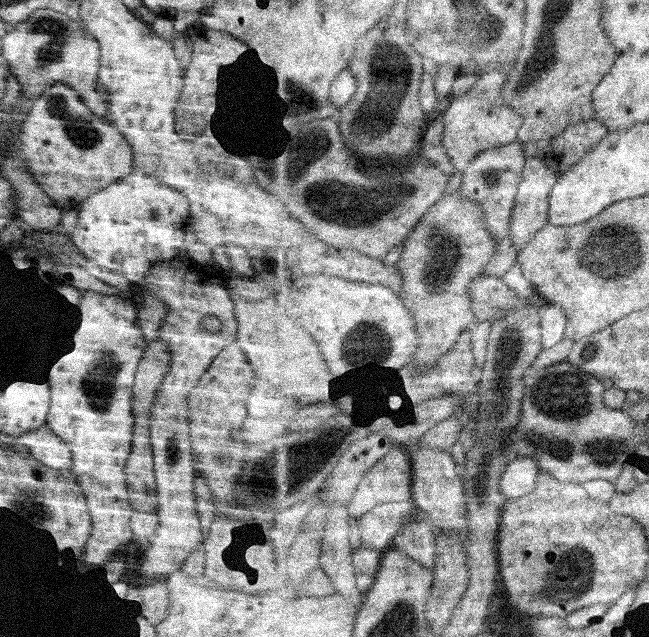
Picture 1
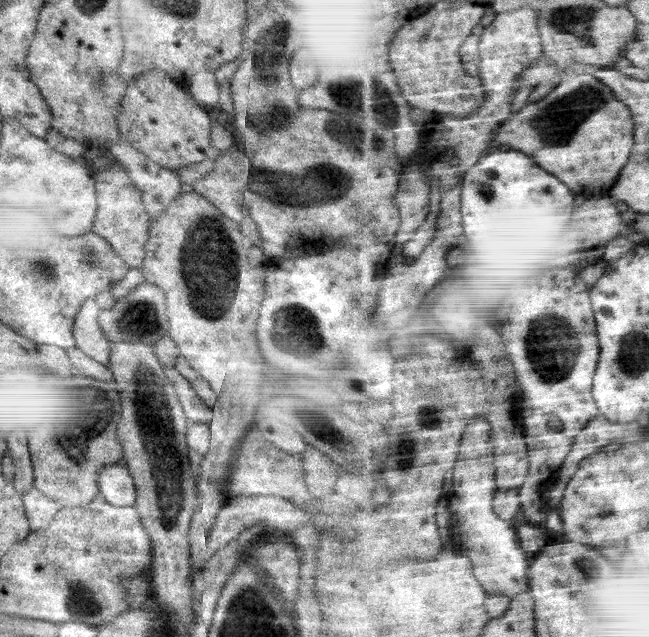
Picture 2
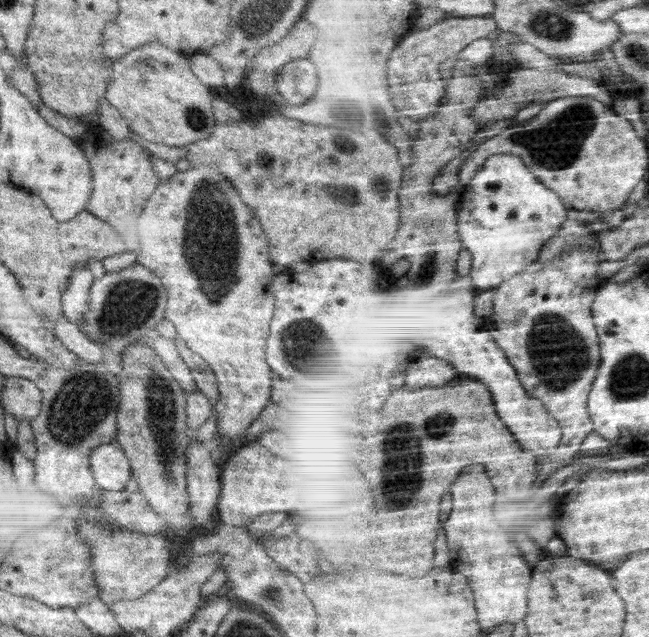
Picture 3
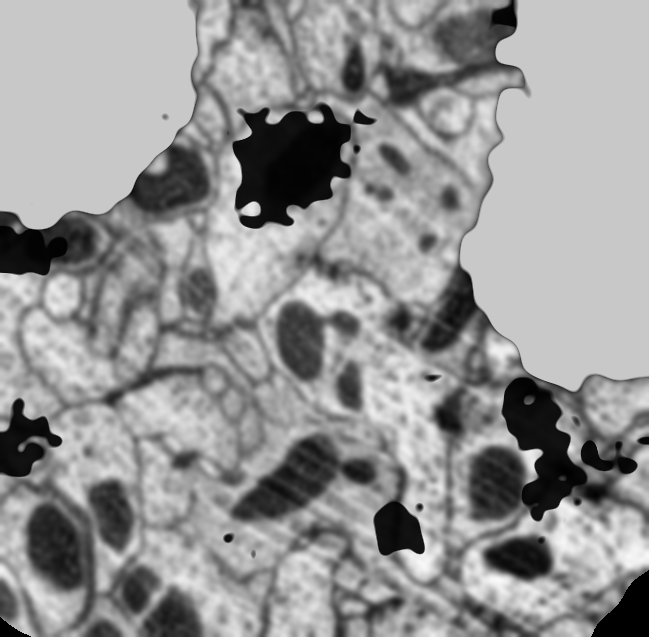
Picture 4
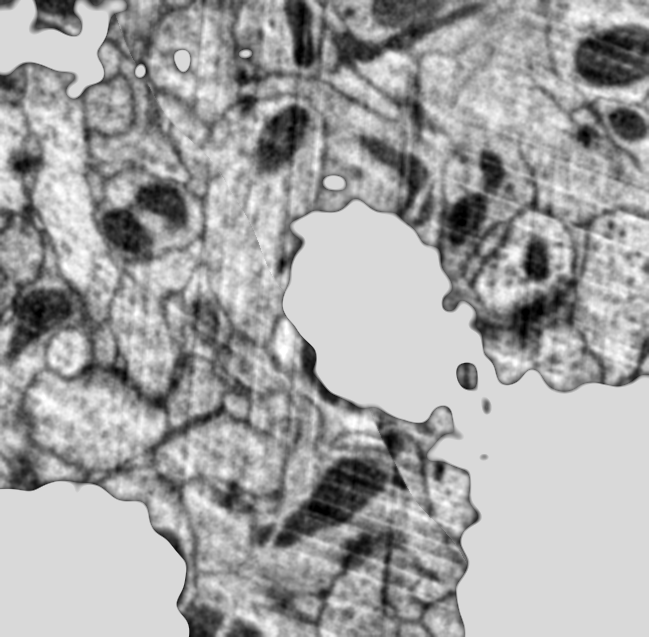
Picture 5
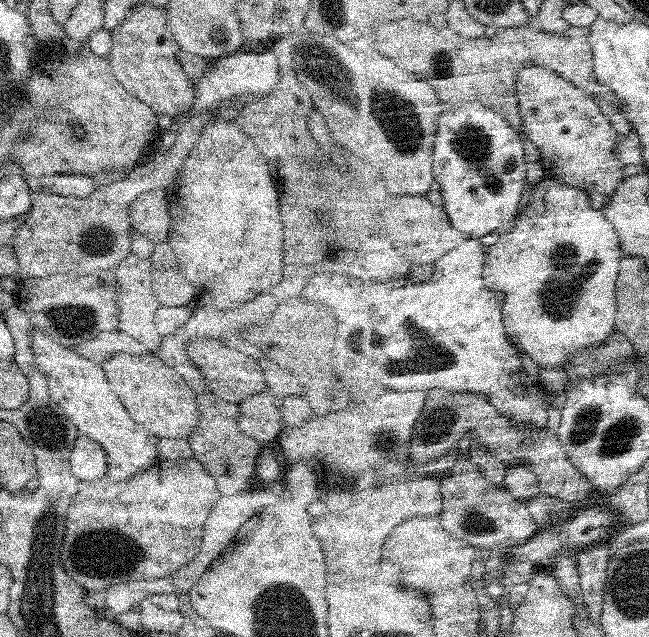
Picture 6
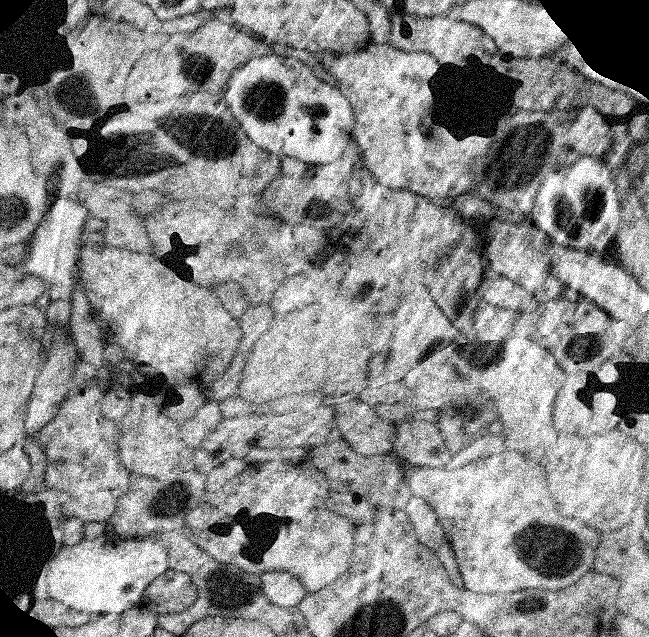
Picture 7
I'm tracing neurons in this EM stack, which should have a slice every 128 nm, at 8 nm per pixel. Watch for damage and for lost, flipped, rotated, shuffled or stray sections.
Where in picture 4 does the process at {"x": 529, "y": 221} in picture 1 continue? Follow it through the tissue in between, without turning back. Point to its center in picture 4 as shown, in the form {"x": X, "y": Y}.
{"x": 251, "y": 72}

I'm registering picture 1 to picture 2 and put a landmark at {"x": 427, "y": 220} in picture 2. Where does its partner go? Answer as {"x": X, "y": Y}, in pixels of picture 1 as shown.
{"x": 221, "y": 235}

